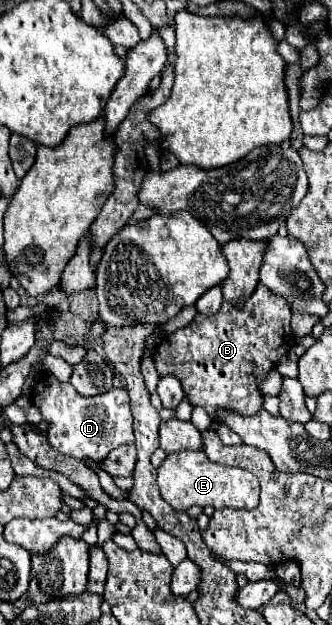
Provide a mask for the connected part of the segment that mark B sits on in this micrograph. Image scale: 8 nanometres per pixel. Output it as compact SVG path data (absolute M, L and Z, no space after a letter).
M257 284L255 292L243 306L233 306L225 300L217 314L211 316L197 314L187 328L181 328L165 336L161 344L155 348L155 356L153 356L157 372L161 376L175 374L181 380L183 392L187 394L191 404L203 406L209 412L211 420L217 420L215 416L217 408L231 408L239 414L257 414L263 402L263 396L259 392L259 382L277 364L277 360L285 352L289 352L295 344L295 336L289 322L291 322L291 308L287 306L287 300L267 290L267 286Z

